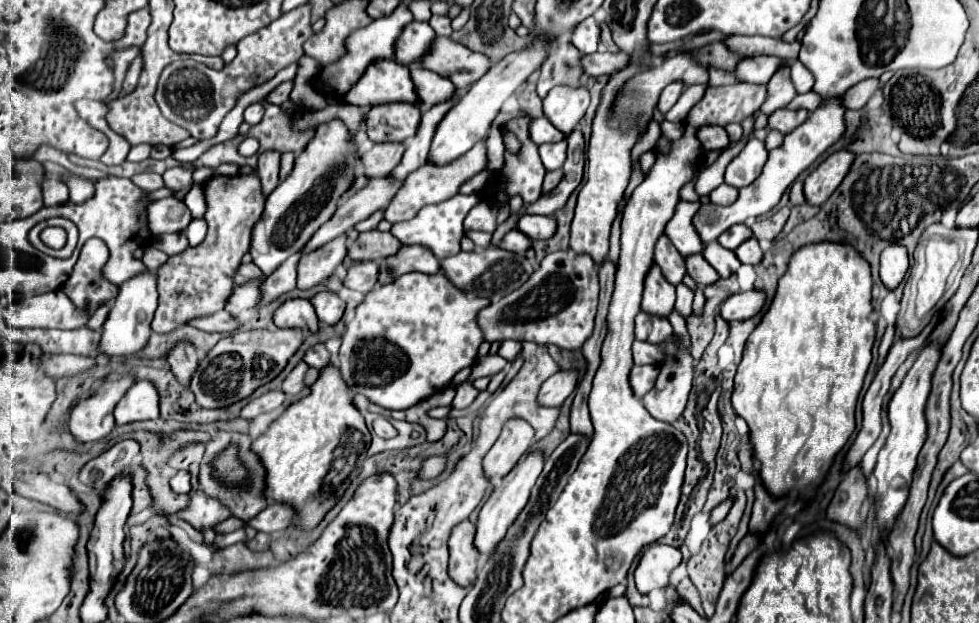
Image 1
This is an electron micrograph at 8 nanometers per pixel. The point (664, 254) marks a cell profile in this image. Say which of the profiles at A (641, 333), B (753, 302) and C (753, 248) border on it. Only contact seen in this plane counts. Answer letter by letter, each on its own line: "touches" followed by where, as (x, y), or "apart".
A: apart
B: apart
C: apart

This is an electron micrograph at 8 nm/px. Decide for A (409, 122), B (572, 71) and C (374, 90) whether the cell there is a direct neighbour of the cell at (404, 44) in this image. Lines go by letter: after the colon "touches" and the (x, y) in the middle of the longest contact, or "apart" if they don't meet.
A: apart
B: apart
C: touches (400, 63)

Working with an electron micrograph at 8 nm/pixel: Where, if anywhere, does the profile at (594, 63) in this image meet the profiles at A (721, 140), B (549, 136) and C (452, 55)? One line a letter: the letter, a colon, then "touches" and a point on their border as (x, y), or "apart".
A: apart
B: apart
C: apart

